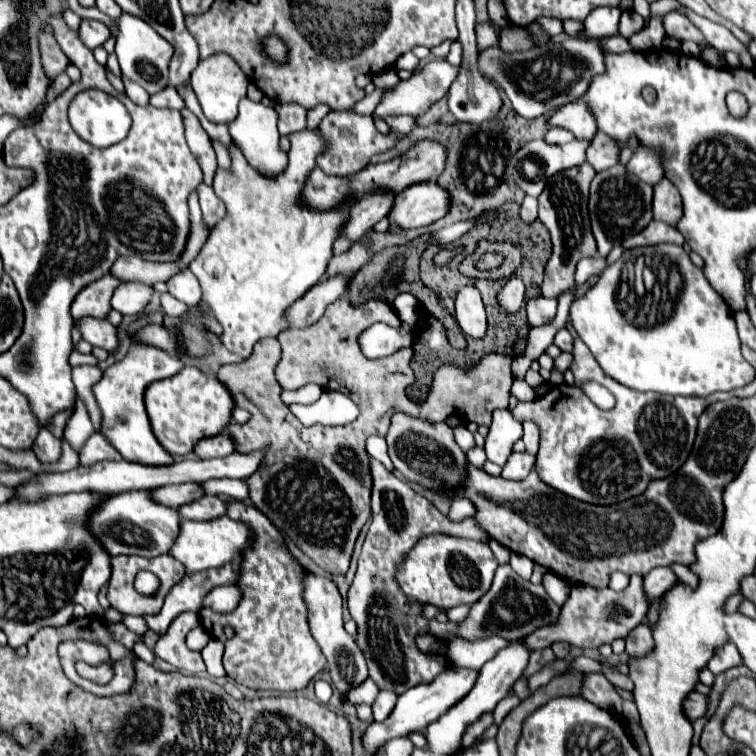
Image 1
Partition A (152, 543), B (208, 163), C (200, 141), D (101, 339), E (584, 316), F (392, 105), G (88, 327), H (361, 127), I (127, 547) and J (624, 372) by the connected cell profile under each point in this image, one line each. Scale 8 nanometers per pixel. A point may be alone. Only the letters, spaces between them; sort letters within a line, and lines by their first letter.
A I
B C
D G
E J
F
H

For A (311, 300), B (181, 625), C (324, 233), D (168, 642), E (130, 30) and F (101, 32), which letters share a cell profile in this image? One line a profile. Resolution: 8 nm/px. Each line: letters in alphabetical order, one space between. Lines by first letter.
A
B D
C
E
F

